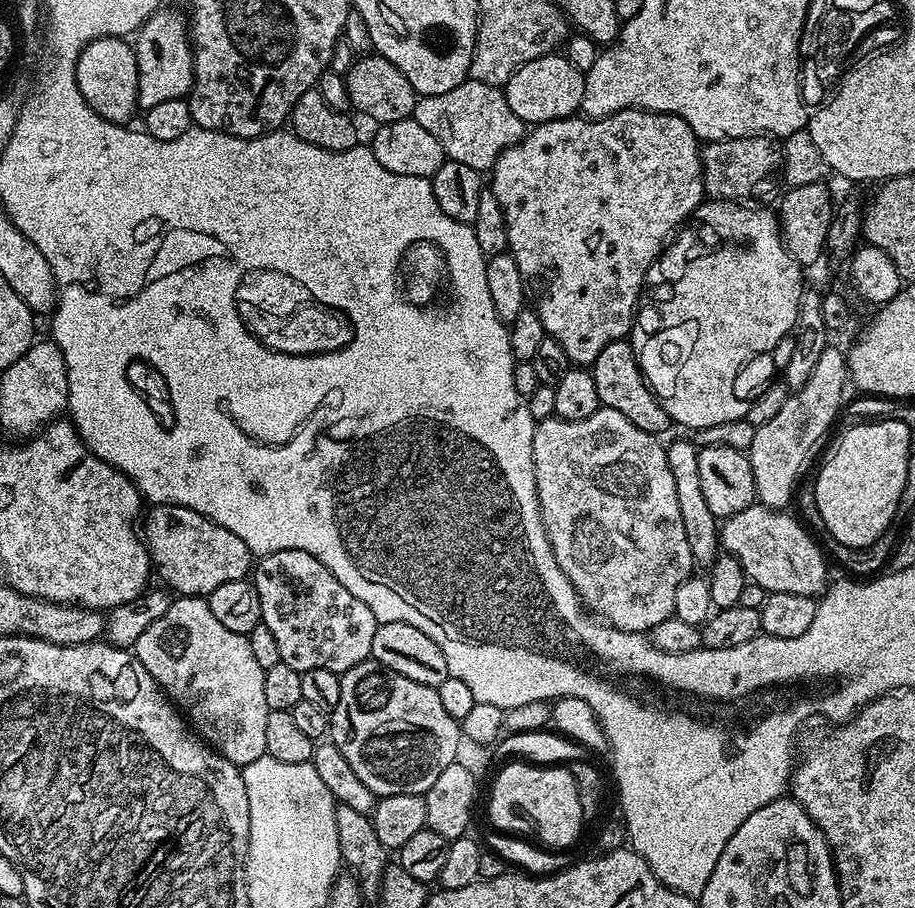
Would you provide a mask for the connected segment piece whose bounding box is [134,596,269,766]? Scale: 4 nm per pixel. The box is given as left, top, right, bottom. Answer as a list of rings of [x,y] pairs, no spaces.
[[[180,596],[173,599],[166,614],[150,623],[134,647],[134,655],[156,679],[164,695],[182,709],[191,727],[237,766],[266,754],[269,711],[262,687],[264,670],[258,666],[248,639],[226,630],[214,618],[205,597]]]

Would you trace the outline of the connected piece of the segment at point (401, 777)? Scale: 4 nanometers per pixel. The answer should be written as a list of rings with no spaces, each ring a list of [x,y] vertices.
[[[371,658],[343,673],[340,685],[342,698],[338,698],[338,706],[330,713],[330,740],[342,750],[342,758],[350,762],[354,774],[370,786],[377,798],[394,794],[423,796],[430,786],[434,786],[438,774],[442,774],[446,766],[457,763],[459,756],[456,755],[462,745],[462,724],[446,714],[434,688],[402,678],[402,674]]]

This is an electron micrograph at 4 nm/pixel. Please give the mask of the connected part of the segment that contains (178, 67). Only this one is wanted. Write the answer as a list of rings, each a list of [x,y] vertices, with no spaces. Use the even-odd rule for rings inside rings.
[[[157,10],[140,25],[134,36],[138,62],[138,98],[141,109],[158,106],[169,98],[185,99],[192,91],[192,41],[190,24],[176,12]]]

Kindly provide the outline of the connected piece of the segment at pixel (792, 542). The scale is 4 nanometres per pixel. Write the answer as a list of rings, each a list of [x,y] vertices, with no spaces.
[[[759,502],[727,517],[719,525],[720,543],[729,556],[738,558],[745,577],[764,588],[765,593],[806,595],[815,597],[829,583],[828,564],[812,536],[784,510],[767,508]]]

